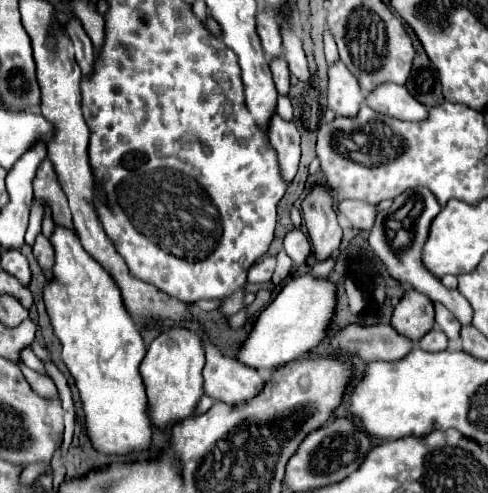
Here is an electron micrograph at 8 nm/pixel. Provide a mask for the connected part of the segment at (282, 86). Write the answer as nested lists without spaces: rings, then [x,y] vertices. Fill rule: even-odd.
[[[283,58],[271,60],[271,72],[273,72],[277,92],[281,96],[287,96],[287,92],[289,92],[289,66],[285,64],[285,60]]]

